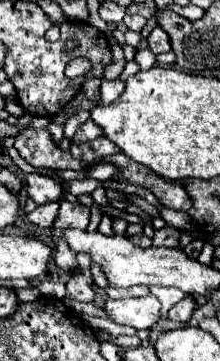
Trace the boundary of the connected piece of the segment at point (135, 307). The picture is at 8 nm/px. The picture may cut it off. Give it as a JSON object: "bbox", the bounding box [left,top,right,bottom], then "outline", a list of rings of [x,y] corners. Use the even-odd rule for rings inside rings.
{"bbox":[104,297,156,329],"outline":[[[138,297],[138,299],[108,299],[104,311],[110,321],[118,325],[128,325],[134,329],[150,329],[156,323],[156,297]]]}

